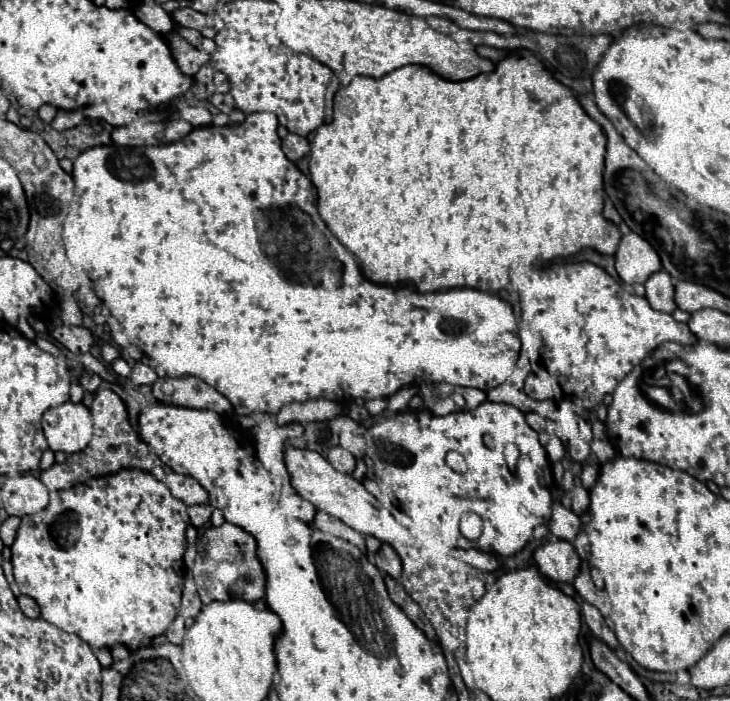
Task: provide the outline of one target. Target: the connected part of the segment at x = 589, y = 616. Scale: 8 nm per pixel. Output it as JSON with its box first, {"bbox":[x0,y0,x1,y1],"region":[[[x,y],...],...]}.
{"bbox":[582,602,604,636],"region":[[[582,602],[582,618],[586,622],[586,626],[596,634],[600,636],[600,630],[604,626],[604,618],[602,614],[598,612],[598,608],[594,608],[590,602]]]}

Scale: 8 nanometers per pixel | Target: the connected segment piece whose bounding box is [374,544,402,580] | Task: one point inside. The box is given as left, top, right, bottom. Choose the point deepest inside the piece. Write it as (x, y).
(386, 560)

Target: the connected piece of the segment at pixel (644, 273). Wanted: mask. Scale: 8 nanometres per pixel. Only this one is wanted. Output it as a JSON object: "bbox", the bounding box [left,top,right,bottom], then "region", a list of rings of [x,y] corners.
{"bbox":[614,232,660,284],"region":[[[628,232],[620,238],[614,256],[614,268],[622,282],[642,284],[652,272],[660,270],[660,258],[646,240],[634,232]]]}

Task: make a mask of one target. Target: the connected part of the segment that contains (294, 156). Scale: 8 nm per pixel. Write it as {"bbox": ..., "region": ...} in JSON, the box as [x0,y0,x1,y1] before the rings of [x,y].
{"bbox":[282,134,308,162],"region":[[[288,134],[282,140],[282,150],[286,152],[286,158],[290,162],[296,162],[308,152],[308,142],[302,136],[298,136],[298,134]]]}

